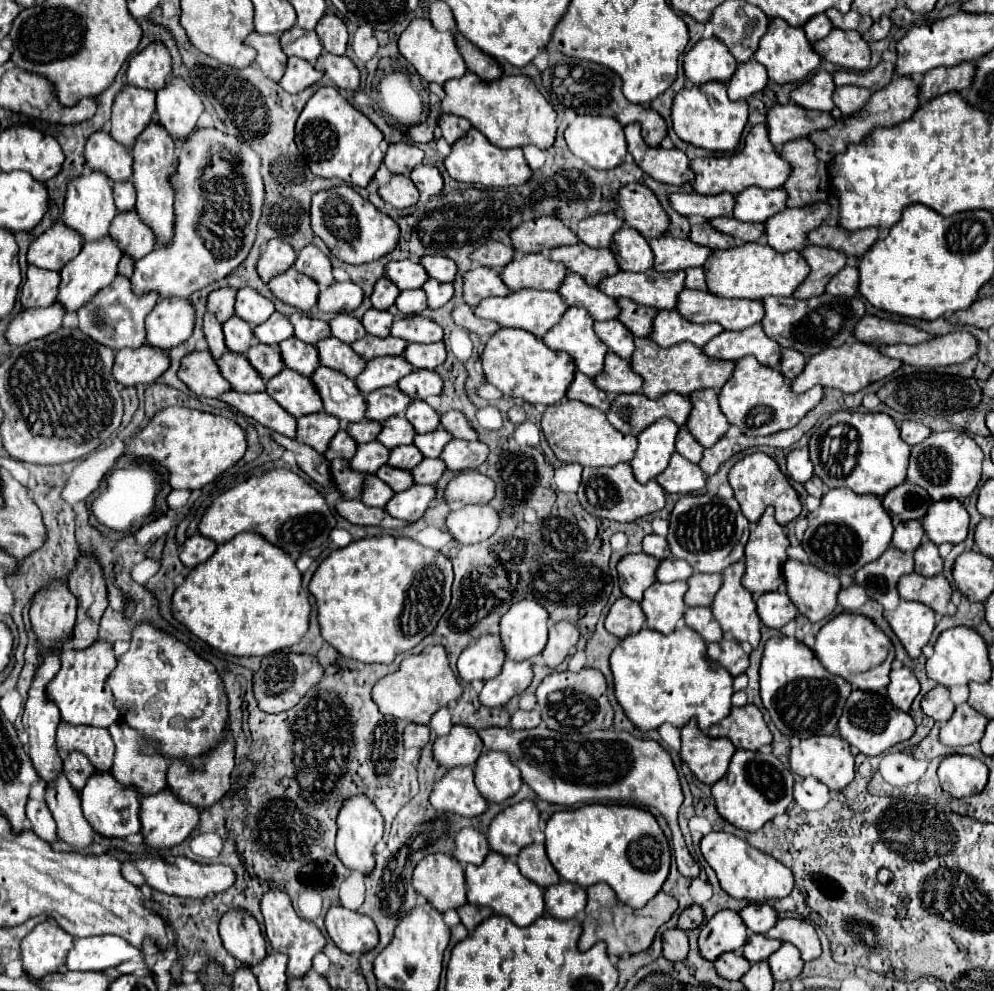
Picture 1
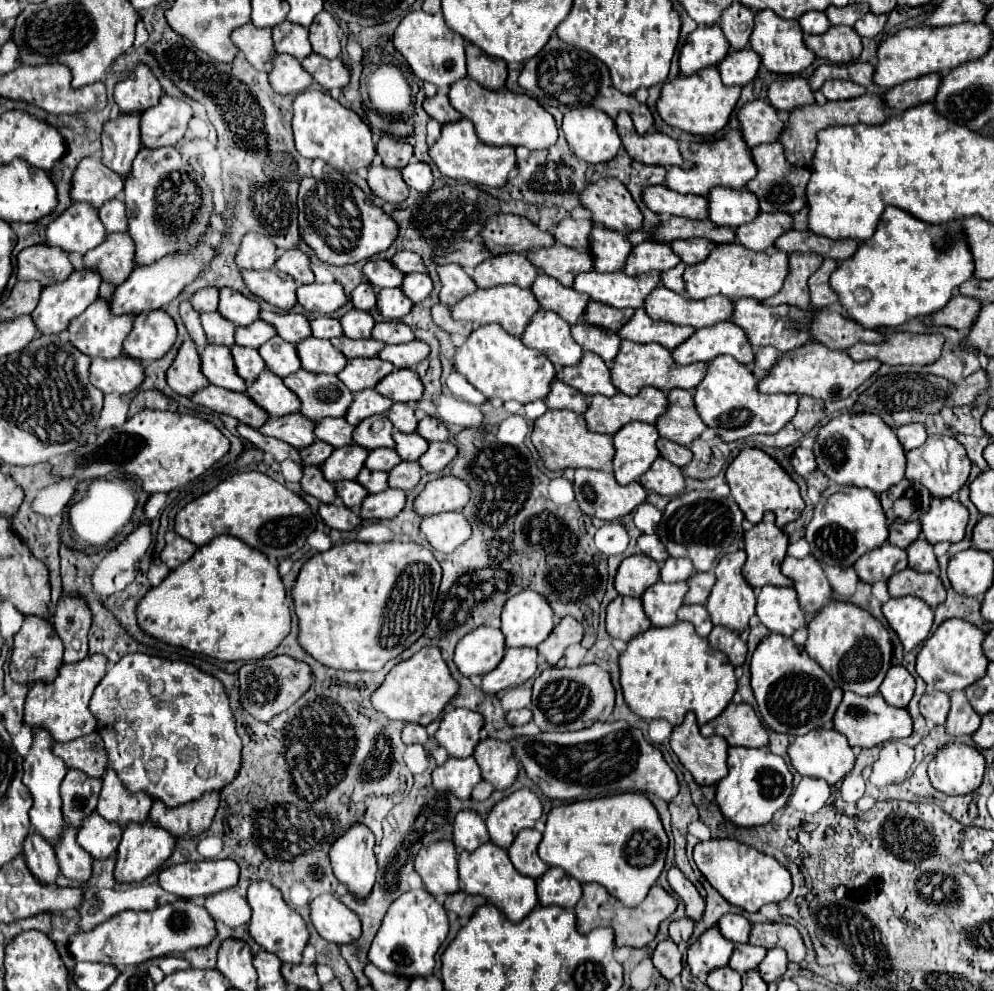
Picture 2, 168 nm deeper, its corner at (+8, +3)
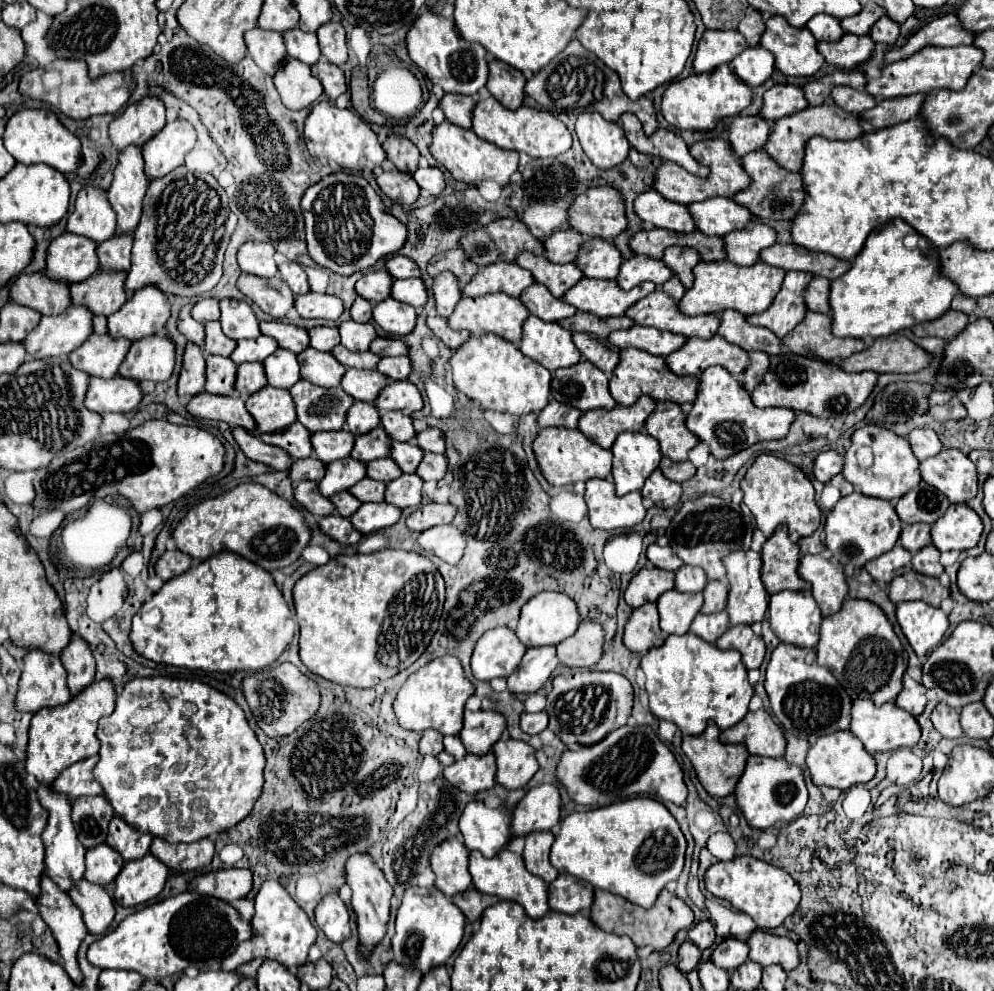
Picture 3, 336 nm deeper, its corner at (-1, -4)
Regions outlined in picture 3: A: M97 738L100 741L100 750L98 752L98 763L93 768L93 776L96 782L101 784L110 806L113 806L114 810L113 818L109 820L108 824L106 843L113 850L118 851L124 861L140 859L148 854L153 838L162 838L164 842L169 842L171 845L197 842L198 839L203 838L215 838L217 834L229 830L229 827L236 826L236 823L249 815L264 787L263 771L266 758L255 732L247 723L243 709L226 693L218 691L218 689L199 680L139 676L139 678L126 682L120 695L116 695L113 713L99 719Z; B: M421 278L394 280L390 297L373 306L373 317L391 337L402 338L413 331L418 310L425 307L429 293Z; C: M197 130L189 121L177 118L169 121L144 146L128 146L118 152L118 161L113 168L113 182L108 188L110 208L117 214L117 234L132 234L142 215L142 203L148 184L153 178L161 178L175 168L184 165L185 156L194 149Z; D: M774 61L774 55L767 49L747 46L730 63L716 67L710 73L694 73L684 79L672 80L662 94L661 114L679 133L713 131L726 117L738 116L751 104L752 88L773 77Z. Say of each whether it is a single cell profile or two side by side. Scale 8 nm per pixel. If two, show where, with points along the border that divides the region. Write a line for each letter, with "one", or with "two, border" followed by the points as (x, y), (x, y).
A: two, border (114, 814), (136, 829), (144, 833), (150, 833), (154, 837)
B: two, border (390, 296), (398, 301), (407, 302), (417, 310)
C: two, border (142, 146), (143, 169), (145, 175), (150, 179)
D: two, border (728, 64), (730, 70), (751, 88)

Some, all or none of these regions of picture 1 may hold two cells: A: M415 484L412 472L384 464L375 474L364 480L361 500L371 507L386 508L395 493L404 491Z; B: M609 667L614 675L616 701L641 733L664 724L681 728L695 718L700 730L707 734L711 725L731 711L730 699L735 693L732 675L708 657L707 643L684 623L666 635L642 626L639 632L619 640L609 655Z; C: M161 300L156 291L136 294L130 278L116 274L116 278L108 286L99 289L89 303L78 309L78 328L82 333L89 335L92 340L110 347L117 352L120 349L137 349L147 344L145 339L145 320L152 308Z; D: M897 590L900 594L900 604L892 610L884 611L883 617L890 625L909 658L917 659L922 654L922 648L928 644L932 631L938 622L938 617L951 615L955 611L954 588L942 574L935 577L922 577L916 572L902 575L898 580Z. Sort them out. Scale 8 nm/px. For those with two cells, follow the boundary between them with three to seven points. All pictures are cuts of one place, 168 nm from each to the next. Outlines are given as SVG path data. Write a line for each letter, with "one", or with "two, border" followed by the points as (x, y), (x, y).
A: two, border (374, 474), (385, 483), (395, 492)
B: one
C: one
D: two, border (900, 600), (915, 600), (926, 604), (938, 616)

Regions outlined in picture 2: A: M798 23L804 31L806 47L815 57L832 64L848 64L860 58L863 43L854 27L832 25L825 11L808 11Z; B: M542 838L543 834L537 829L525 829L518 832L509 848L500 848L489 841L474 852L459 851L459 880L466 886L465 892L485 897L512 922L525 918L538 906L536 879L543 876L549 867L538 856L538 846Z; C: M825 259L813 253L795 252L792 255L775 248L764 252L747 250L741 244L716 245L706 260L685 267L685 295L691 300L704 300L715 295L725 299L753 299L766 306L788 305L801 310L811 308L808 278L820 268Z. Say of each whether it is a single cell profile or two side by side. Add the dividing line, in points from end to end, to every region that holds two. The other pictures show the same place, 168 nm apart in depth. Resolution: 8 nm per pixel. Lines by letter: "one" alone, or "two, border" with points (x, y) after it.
A: two, border (832, 25), (822, 33), (805, 35)
B: two, border (507, 848), (511, 863), (521, 873), (530, 875), (535, 879)
C: two, border (789, 255), (787, 274), (780, 289), (774, 295), (761, 301)

